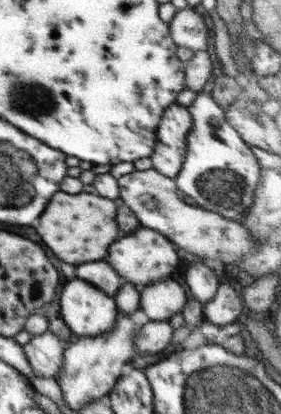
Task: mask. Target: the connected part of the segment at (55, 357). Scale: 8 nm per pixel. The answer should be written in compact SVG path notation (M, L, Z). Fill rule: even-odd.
M50 330L32 336L23 348L33 372L41 377L59 377L64 363L64 350L68 342L61 340Z

